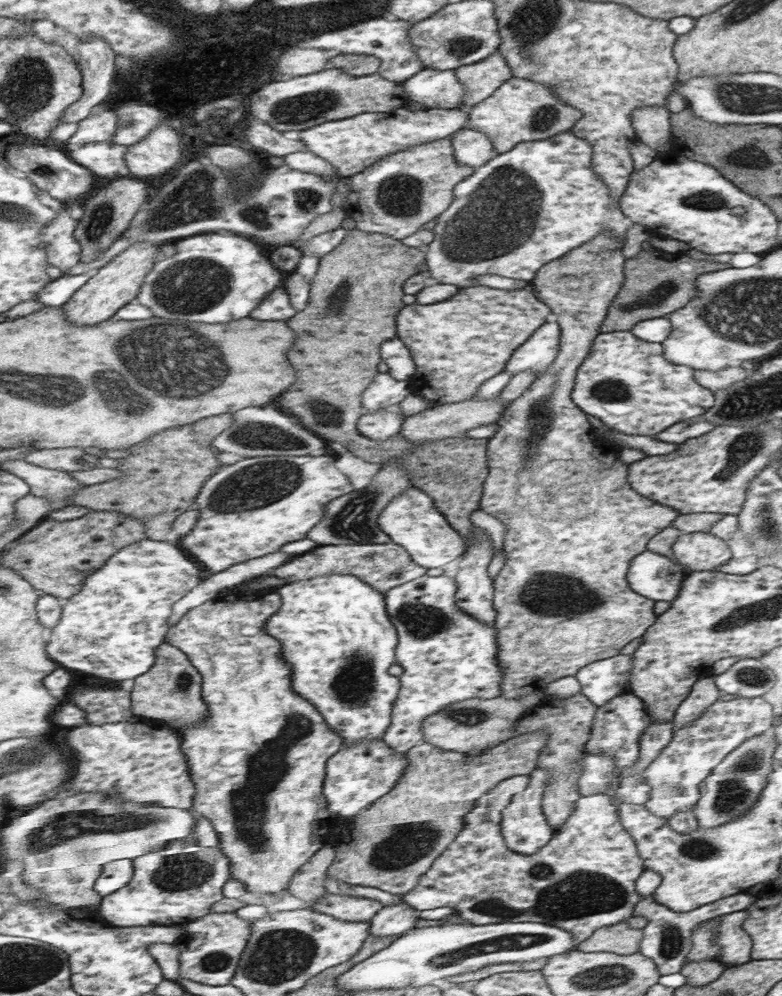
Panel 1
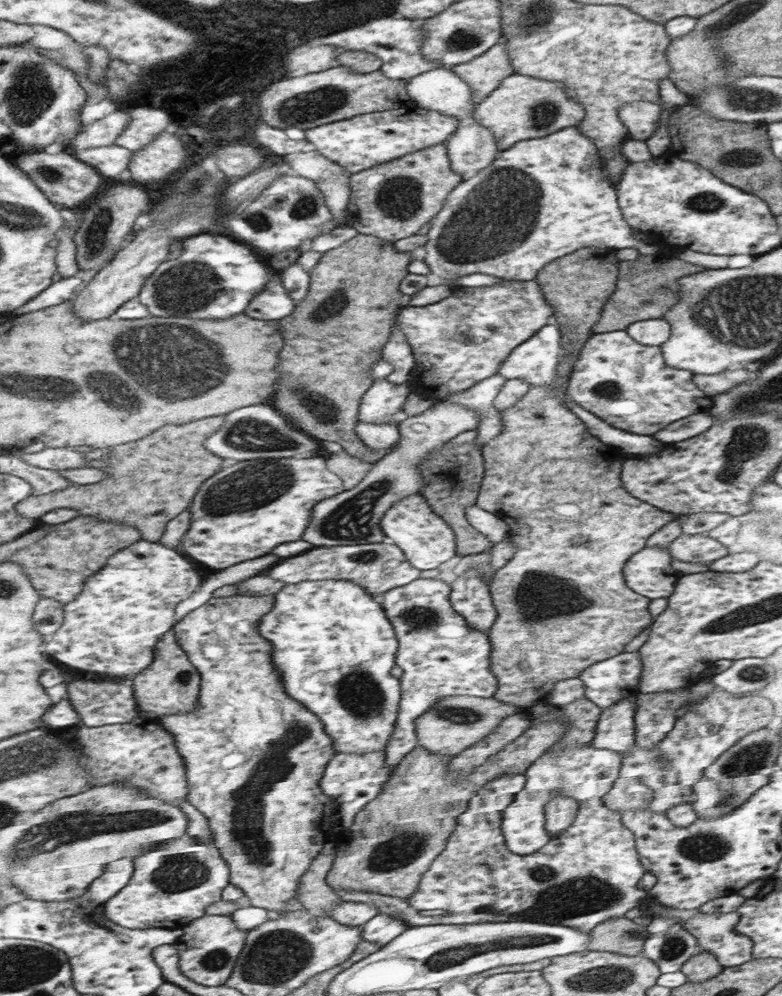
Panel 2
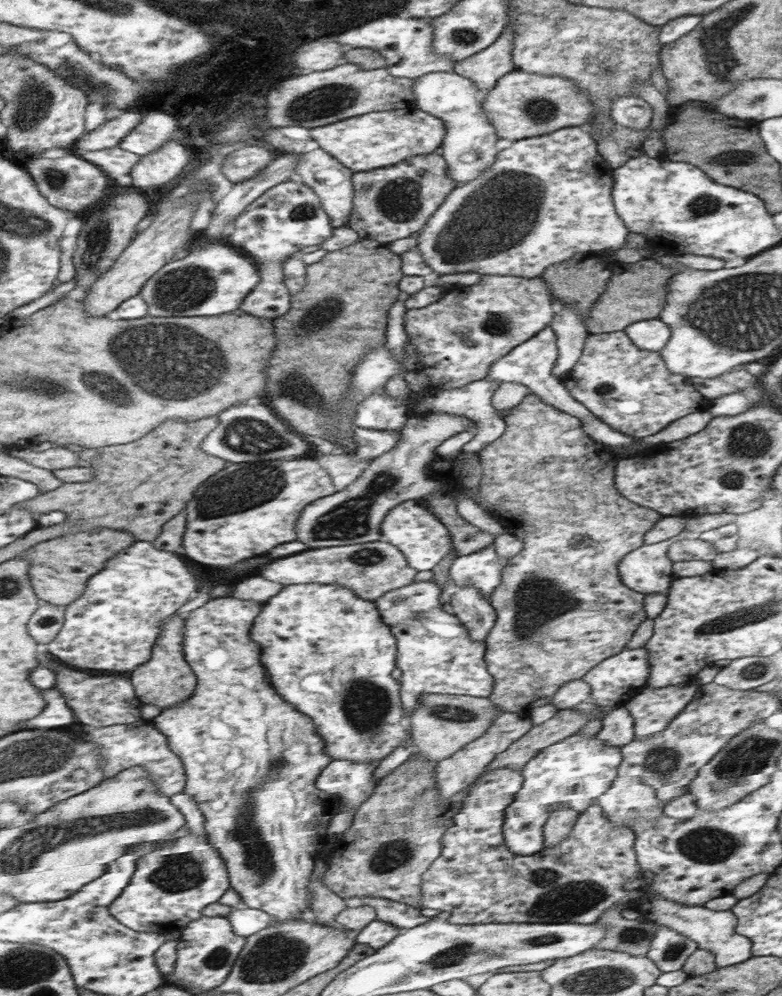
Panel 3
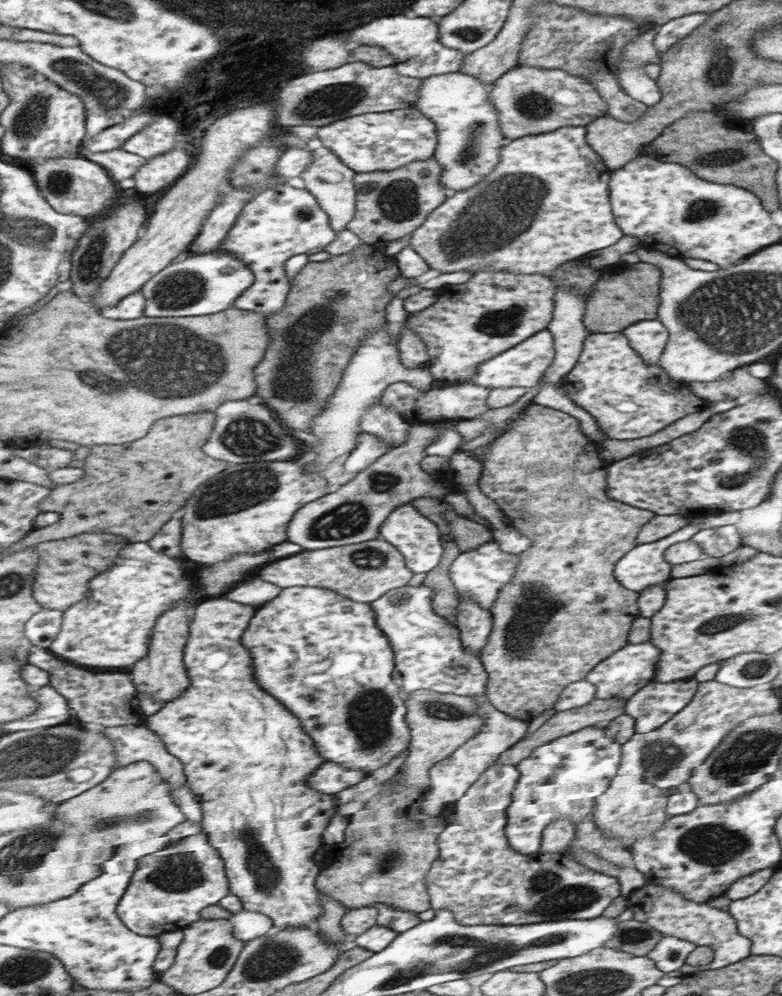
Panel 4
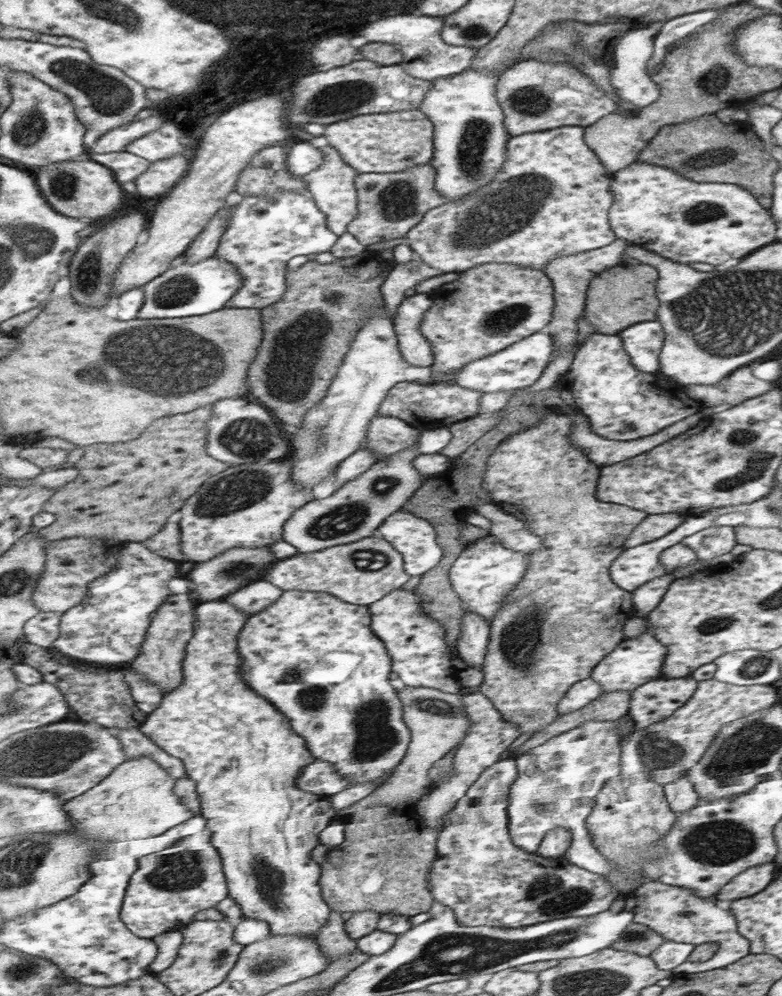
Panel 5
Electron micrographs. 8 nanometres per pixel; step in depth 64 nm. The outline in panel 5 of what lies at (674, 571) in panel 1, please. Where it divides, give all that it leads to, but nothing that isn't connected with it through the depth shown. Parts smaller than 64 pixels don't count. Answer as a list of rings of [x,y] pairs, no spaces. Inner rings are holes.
[[[738,504],[734,506],[722,506],[720,508],[712,509],[710,512],[700,513],[694,517],[686,517],[685,520],[676,528],[672,530],[666,536],[656,539],[646,544],[634,546],[626,550],[617,557],[617,560],[612,562],[613,566],[613,581],[622,587],[622,590],[629,590],[630,592],[638,589],[642,584],[654,579],[654,577],[660,577],[666,575],[668,570],[666,566],[659,562],[659,556],[666,550],[675,544],[678,544],[682,539],[694,535],[696,532],[714,527],[714,522],[722,516],[722,514],[730,514],[730,512],[749,510],[754,504]]]

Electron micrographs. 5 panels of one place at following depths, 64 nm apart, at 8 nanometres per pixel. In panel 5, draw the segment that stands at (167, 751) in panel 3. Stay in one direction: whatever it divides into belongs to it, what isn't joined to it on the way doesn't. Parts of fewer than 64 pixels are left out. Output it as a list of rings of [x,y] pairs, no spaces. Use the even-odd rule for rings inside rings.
[[[126,728],[118,729],[117,735],[125,743],[126,760],[134,759],[134,757],[154,757],[166,770],[170,771],[176,779],[180,780],[187,775],[187,766],[185,762],[172,754],[168,754],[158,742],[154,742],[154,738],[146,734],[142,728]]]

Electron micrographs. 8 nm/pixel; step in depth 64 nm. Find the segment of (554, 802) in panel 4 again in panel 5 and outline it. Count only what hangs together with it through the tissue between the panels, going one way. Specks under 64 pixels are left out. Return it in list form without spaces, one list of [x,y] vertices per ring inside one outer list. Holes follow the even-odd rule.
[[[594,717],[515,759],[518,777],[510,787],[507,808],[508,830],[515,844],[536,853],[546,833],[566,828],[572,832],[570,851],[566,855],[571,864],[600,876],[615,870],[616,866],[606,861],[597,847],[592,845],[585,824],[598,791],[621,773],[620,724],[620,719],[608,721]]]

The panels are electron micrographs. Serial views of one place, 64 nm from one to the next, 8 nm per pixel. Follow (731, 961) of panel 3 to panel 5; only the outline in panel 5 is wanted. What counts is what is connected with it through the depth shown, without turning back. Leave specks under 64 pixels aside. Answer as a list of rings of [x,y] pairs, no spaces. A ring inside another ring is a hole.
[[[649,881],[626,897],[625,912],[634,915],[633,922],[645,925],[665,941],[673,941],[690,945],[705,945],[714,943],[718,946],[713,957],[706,961],[686,961],[673,968],[677,976],[711,971],[732,965],[741,958],[749,956],[751,944],[748,939],[737,931],[737,917],[728,910],[722,910],[716,905],[716,896],[701,898],[695,892],[685,887],[675,887],[656,881]]]

